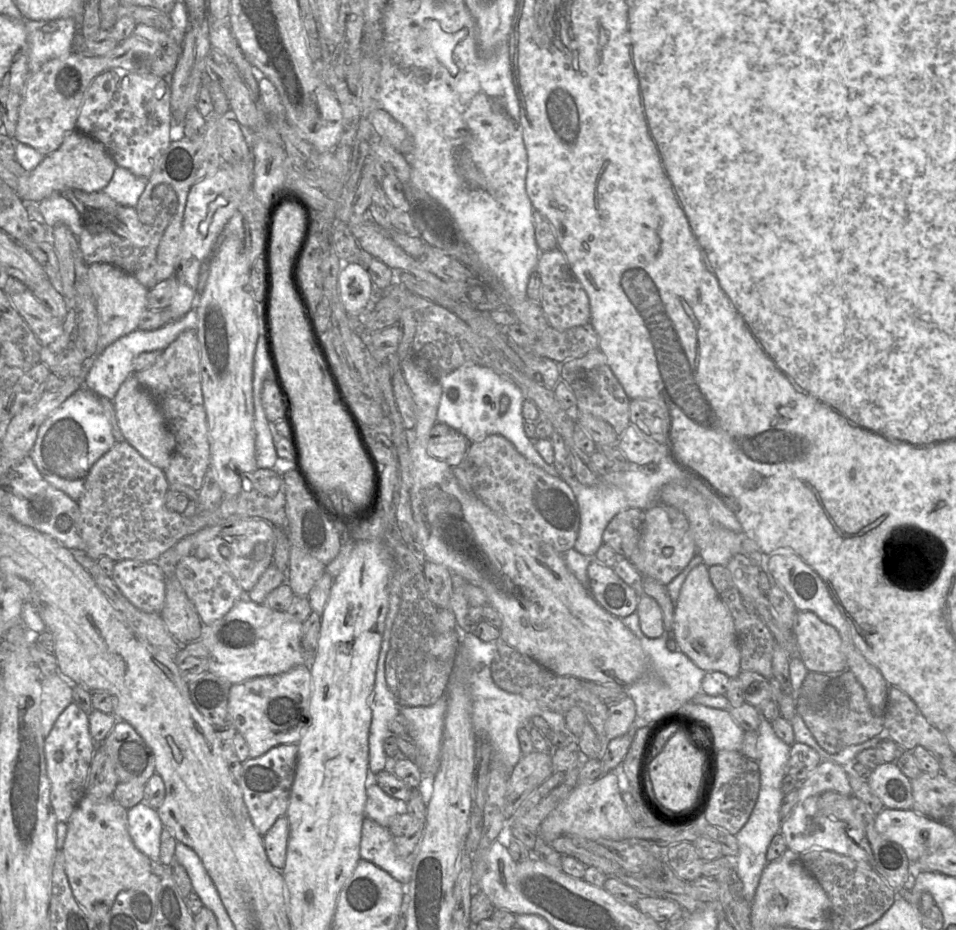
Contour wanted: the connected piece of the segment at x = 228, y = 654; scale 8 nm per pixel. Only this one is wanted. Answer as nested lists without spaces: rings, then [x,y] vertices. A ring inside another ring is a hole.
[[[244,596],[222,618],[202,625],[199,639],[209,650],[208,671],[233,685],[255,677],[281,674],[306,663],[301,638],[301,622],[287,612],[256,604]]]

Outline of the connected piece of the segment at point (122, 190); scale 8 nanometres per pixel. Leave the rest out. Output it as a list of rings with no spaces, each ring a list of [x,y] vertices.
[[[117,166],[107,186],[102,190],[107,196],[122,206],[136,206],[148,179],[131,173],[128,169]]]

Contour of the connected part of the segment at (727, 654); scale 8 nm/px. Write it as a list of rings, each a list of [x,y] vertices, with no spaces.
[[[701,563],[687,575],[675,603],[672,634],[679,651],[700,669],[705,672],[719,671],[731,679],[741,672],[734,620],[713,586],[708,569]]]

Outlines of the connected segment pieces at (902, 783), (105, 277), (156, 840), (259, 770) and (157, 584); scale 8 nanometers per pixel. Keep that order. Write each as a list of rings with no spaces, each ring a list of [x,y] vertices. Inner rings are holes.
[[[895,762],[880,763],[872,770],[867,783],[886,808],[912,808],[911,780],[901,772]]]
[[[93,263],[89,265],[87,274],[95,299],[99,324],[97,356],[117,339],[137,330],[139,320],[147,310],[148,289],[132,275],[112,264]]]
[[[140,802],[127,810],[127,829],[136,848],[152,862],[159,862],[163,824],[156,809]]]
[[[290,743],[274,746],[263,755],[242,762],[239,787],[253,826],[262,836],[280,816],[286,815],[297,760],[298,744]]]
[[[117,561],[111,578],[122,595],[136,608],[160,614],[166,595],[166,576],[155,562]]]

